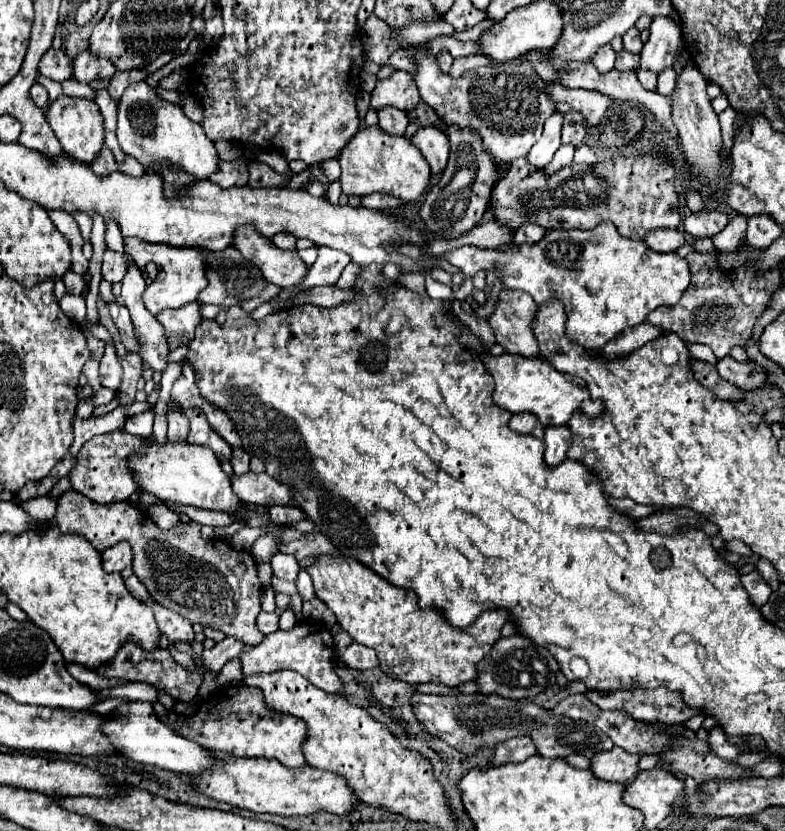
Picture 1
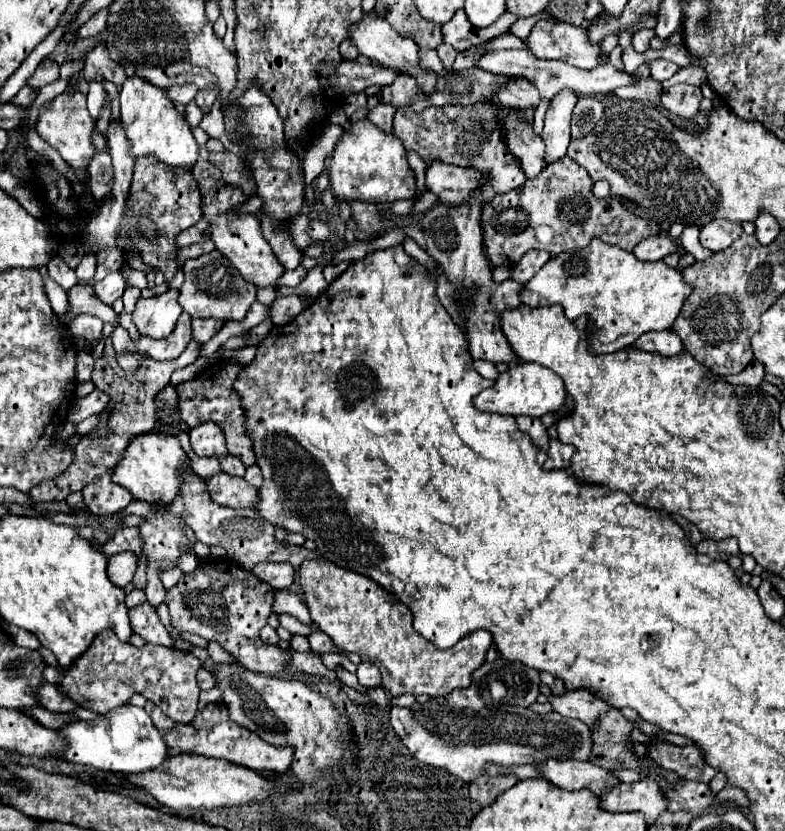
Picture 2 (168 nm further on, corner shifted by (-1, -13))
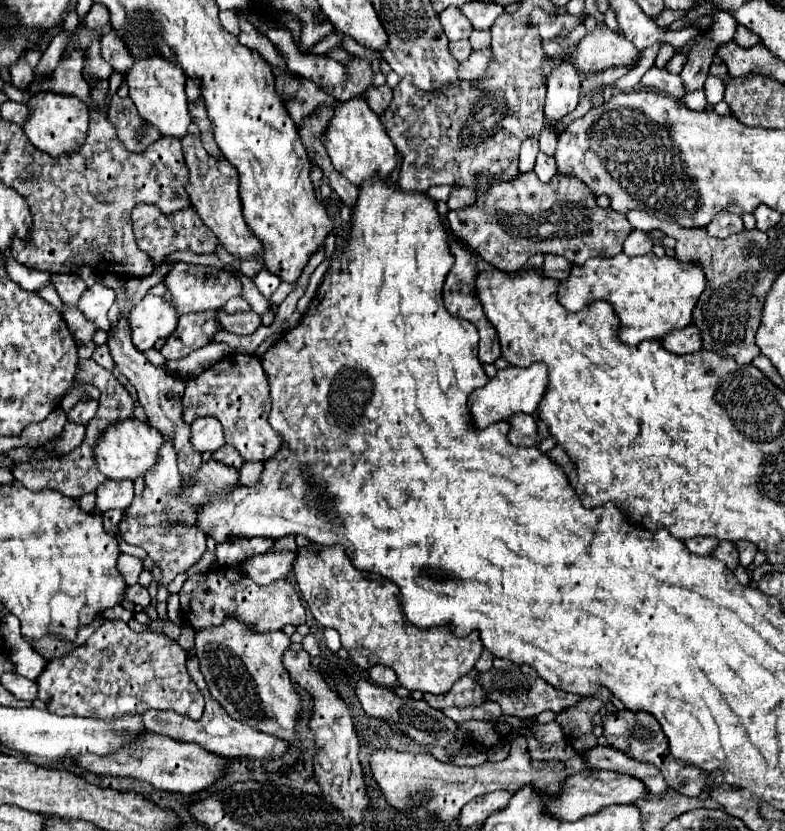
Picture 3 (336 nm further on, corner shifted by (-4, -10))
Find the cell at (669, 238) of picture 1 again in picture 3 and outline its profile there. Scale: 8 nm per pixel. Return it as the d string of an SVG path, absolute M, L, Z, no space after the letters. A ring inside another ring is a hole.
M632 230L628 234L628 238L624 240L624 252L628 256L640 256L640 254L648 254L652 250L652 240L646 232L642 230Z

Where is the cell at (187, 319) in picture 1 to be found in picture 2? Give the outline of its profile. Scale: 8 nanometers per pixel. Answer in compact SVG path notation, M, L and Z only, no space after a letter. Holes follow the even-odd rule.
M191 319L191 331L197 343L209 341L221 327L223 323L219 323L219 319Z

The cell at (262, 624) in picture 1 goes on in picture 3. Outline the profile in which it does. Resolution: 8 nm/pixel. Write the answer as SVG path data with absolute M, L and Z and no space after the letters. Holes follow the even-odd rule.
M234 618L224 620L220 626L198 630L194 640L200 670L212 698L218 700L234 720L290 742L294 738L294 726L302 704L300 694L292 686L282 664L284 650L288 648L290 638L282 630L250 632L244 636L244 624ZM244 656L248 662L244 662Z

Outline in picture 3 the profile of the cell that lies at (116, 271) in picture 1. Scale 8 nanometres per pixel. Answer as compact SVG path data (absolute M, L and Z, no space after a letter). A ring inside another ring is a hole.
M96 282L92 288L88 288L80 300L78 300L78 310L86 316L86 320L90 320L92 324L96 324L98 328L102 328L106 332L108 328L108 310L114 304L114 290L102 286L100 282Z

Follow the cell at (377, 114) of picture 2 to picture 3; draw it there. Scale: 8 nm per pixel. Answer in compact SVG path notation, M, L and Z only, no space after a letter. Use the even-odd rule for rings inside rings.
M370 84L364 94L366 94L366 100L368 100L370 108L376 114L382 114L388 108L390 100L392 100L392 90L388 86L374 86L374 84Z

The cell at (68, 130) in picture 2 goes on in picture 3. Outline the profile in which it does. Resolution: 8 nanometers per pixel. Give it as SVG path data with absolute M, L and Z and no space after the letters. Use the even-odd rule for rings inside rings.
M38 92L28 102L28 120L22 126L26 138L42 152L50 156L60 156L82 144L88 130L88 108L80 98L62 96L54 92Z

